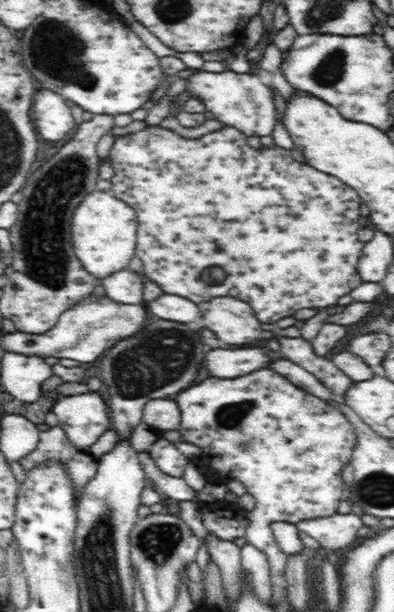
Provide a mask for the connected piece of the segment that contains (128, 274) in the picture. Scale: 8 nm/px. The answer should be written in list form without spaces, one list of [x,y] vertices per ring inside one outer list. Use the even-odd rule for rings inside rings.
[[[128,269],[117,271],[102,281],[105,295],[115,303],[144,304],[143,280],[145,276],[139,276]]]

